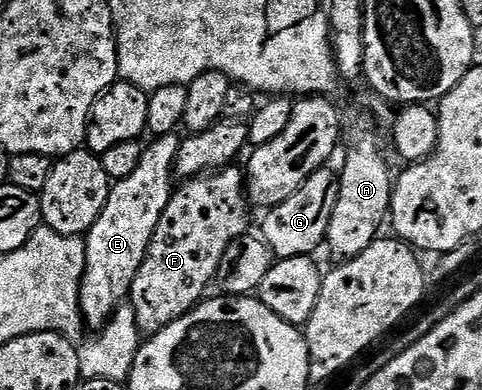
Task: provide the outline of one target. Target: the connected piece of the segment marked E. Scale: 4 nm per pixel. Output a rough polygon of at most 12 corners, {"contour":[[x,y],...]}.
{"contour":[[157,136],[83,237],[80,315],[129,299],[174,191],[181,137]]}

